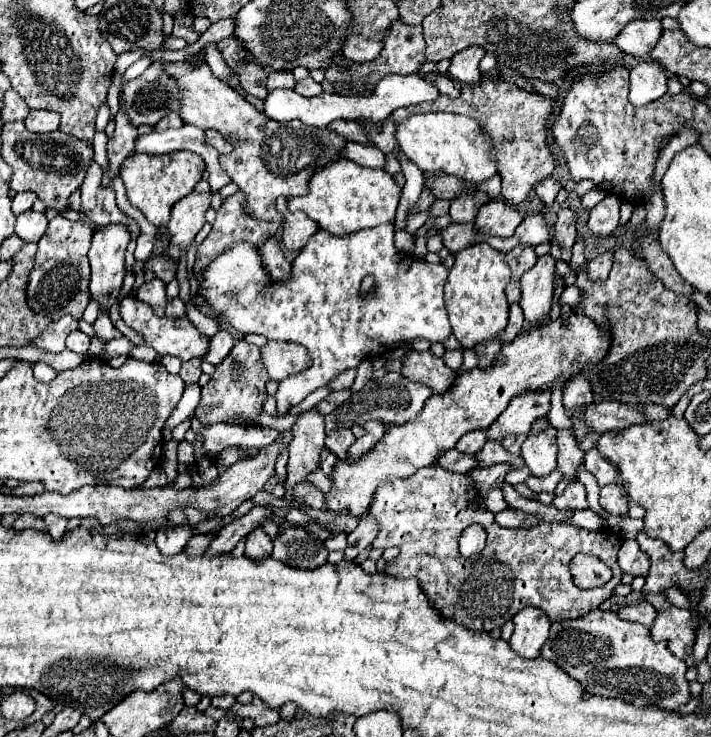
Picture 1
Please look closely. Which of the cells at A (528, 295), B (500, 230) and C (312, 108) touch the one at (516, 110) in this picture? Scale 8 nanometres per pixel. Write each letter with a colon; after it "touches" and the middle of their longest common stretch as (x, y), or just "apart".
A: apart
B: touches (507, 201)
C: touches (411, 105)

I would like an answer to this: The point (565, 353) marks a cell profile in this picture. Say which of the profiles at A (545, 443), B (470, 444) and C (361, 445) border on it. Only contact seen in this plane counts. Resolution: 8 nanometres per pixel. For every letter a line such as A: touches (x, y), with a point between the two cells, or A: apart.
A: apart
B: touches (468, 431)
C: touches (369, 450)

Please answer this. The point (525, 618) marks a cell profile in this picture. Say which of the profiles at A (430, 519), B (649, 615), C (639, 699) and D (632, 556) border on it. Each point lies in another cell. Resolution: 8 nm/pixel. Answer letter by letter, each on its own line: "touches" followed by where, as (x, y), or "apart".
A: touches (538, 608)
B: apart
C: touches (546, 639)
D: apart

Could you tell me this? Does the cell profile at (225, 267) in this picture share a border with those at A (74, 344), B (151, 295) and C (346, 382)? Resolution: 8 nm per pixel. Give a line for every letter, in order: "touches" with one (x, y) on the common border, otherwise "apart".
A: apart
B: apart
C: touches (339, 372)

